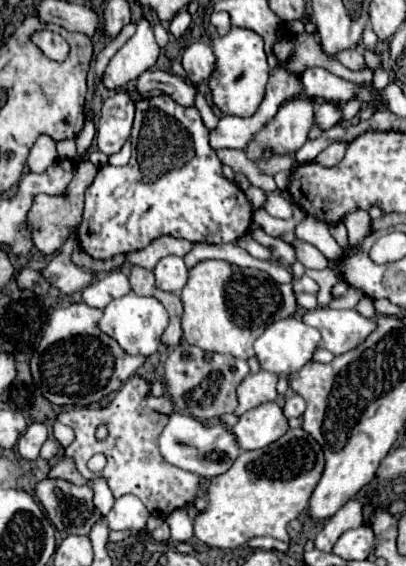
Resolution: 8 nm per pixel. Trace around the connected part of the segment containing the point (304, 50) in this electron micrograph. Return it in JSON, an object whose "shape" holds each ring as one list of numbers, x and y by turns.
{"shape":[[302,33,302,35,296,37,292,59,286,65,276,63,276,58,272,53,267,54,267,62,270,63,270,67,284,67,284,69,288,69,292,73,302,73,308,67,324,67,324,69,328,69,330,73,334,73,334,75,338,75,342,79,352,79,354,83,368,83,372,79,370,71,362,71,362,73,350,71,342,63,338,63,336,59,328,59,324,55,320,43,316,41,316,37,308,35,308,33]]}

